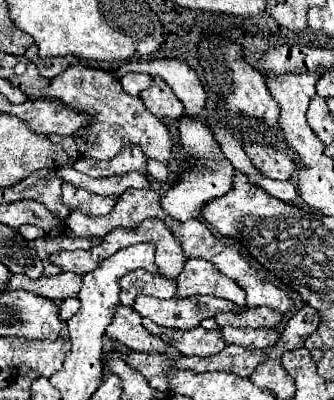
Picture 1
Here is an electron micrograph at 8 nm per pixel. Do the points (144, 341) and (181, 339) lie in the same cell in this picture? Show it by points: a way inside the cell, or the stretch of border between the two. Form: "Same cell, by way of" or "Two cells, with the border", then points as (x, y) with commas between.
Two cells, with the border (142, 317), (143, 326), (151, 334), (159, 336), (167, 344), (177, 348), (182, 355)

